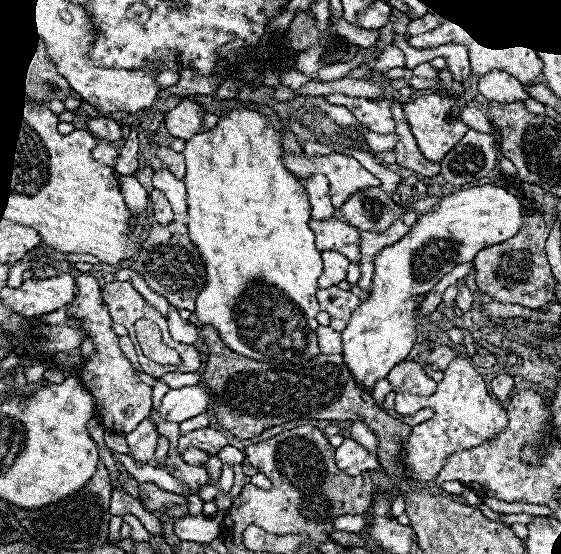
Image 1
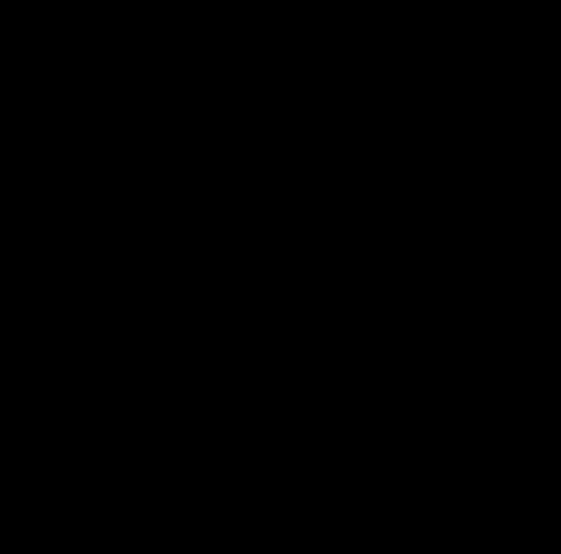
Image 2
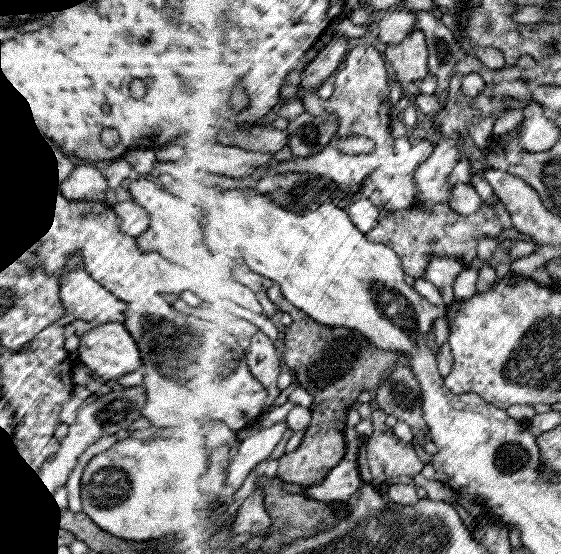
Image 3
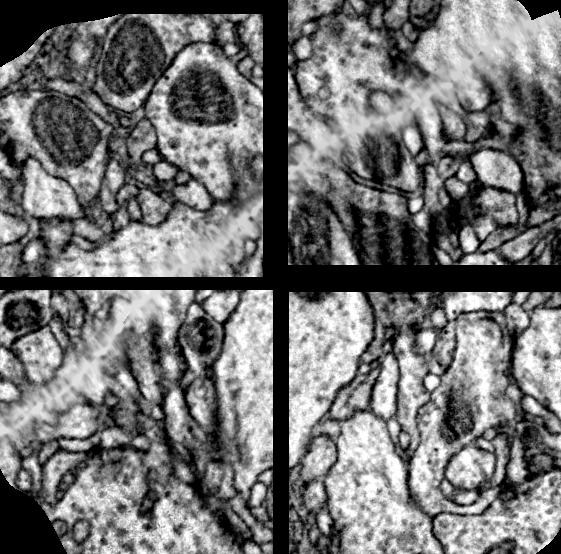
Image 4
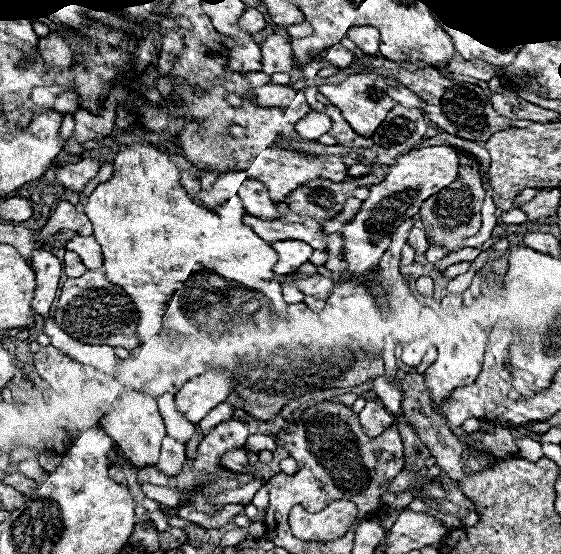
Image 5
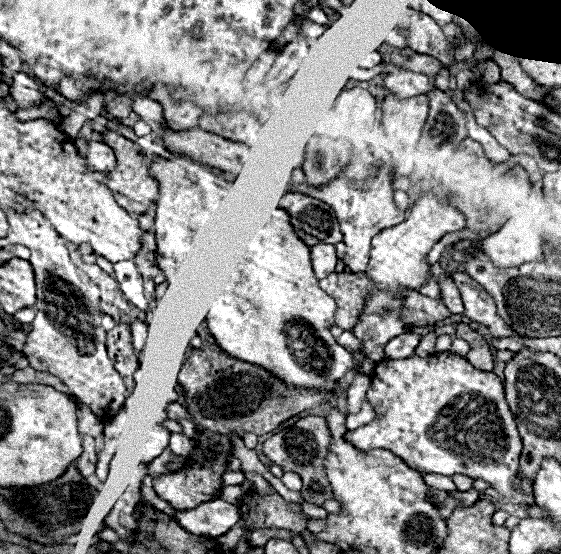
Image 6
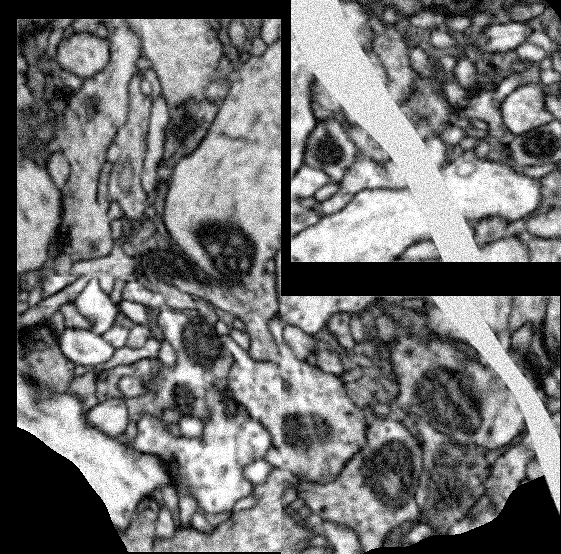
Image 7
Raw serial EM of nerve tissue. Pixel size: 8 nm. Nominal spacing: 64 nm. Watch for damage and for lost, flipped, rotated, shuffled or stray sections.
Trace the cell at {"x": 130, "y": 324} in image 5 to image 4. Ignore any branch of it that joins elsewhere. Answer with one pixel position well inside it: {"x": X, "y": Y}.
{"x": 356, "y": 395}

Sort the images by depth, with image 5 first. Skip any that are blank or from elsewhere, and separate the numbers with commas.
5, 1, 7, 4, 6, 3

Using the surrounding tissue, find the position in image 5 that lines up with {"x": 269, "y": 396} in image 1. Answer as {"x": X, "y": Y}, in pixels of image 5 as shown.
{"x": 281, "y": 371}

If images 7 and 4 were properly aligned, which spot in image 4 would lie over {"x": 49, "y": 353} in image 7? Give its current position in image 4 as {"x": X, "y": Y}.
{"x": 534, "y": 165}

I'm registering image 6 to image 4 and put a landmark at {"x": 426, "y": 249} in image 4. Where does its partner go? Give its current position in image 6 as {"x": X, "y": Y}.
{"x": 210, "y": 412}

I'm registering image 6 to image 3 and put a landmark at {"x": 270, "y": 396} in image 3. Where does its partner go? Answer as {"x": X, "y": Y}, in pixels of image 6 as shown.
{"x": 125, "y": 391}

